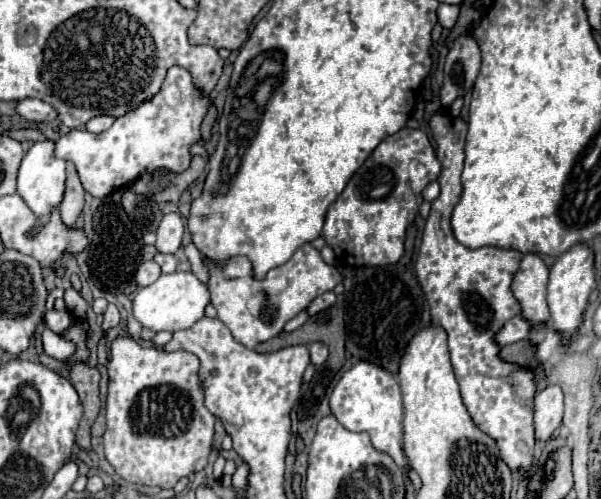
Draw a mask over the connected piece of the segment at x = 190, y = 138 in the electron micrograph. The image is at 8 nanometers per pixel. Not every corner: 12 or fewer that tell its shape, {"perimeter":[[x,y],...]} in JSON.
{"perimeter":[[174,66],[162,90],[54,156],[104,198],[142,172],[186,170],[208,96]]}

